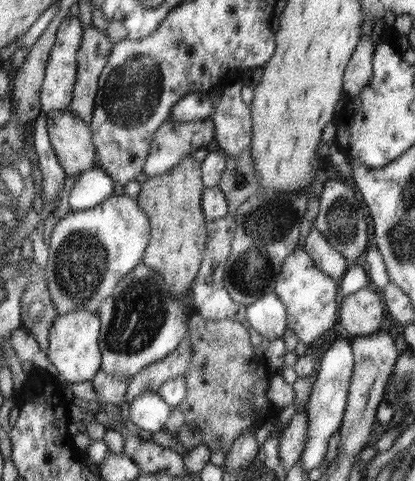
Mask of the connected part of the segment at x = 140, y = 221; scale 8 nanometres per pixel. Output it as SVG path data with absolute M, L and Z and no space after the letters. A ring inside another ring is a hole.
M114 192L111 198L95 208L69 212L60 218L52 229L48 248L49 261L45 271L50 299L56 312L63 315L80 308L96 312L101 301L114 294L119 281L143 262L149 242L150 218L138 205L138 201L127 194L117 195Z

